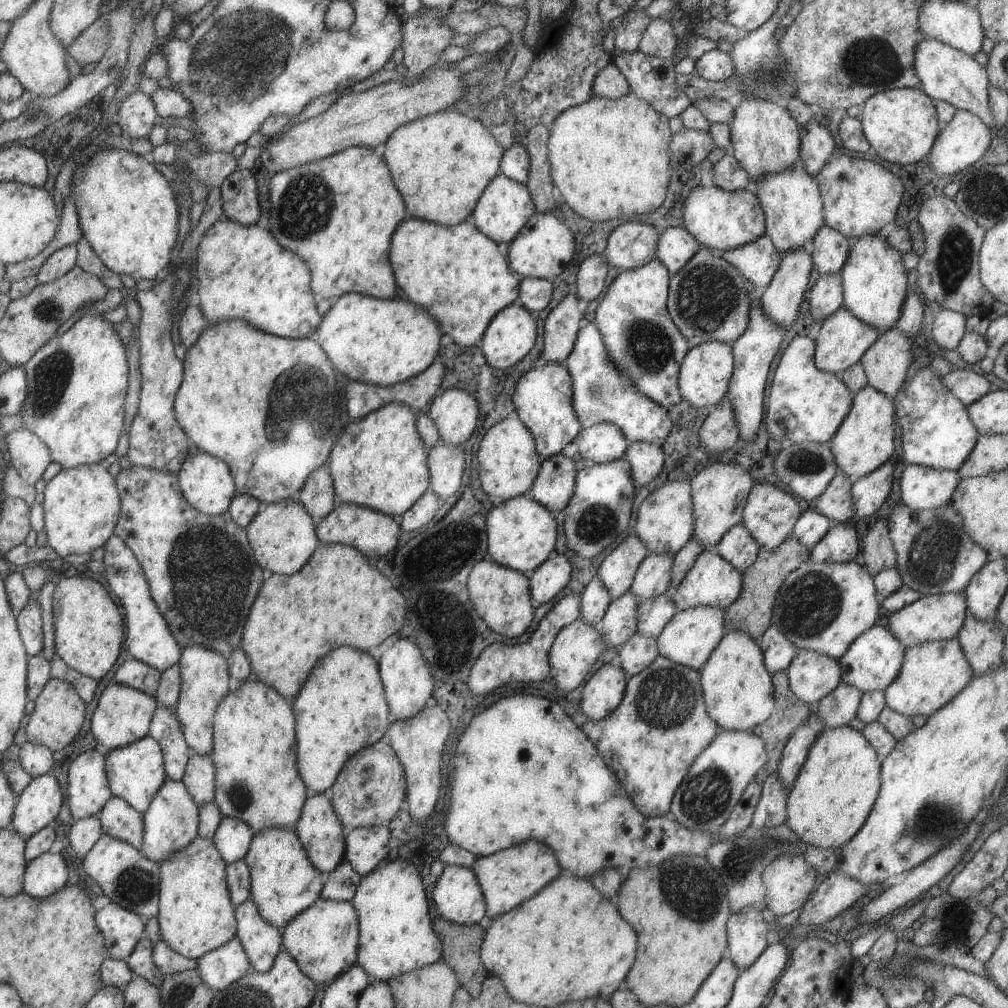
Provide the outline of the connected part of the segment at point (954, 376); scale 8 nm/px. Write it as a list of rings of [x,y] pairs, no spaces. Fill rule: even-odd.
[[[953,368],[941,378],[941,384],[966,407],[989,393],[989,382],[969,369]]]

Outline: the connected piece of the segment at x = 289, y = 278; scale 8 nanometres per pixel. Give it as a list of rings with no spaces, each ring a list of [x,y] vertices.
[[[222,216],[205,230],[197,246],[196,256],[197,306],[209,325],[245,318],[255,329],[275,334],[279,338],[285,336],[289,339],[306,339],[316,333],[322,319],[316,310],[317,297],[309,290],[307,264],[301,262],[297,254],[283,250],[265,228],[259,228],[256,223],[241,226]]]

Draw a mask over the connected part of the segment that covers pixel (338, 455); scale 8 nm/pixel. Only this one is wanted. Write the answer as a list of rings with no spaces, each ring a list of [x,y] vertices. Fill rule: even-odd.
[[[391,402],[364,418],[349,420],[331,448],[327,470],[339,503],[363,506],[387,516],[401,516],[429,489],[429,474],[424,445],[415,430],[415,416],[403,404]]]

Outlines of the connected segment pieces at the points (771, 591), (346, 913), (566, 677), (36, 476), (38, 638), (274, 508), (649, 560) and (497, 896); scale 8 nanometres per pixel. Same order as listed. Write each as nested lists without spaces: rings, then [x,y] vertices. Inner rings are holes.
[[[792,536],[783,540],[773,550],[760,547],[753,565],[747,566],[747,569],[741,572],[742,588],[739,597],[724,609],[723,628],[725,632],[741,631],[757,642],[771,624],[772,607],[775,603],[775,596],[779,591],[779,586],[781,586],[791,570],[794,570],[799,564],[808,559],[810,559],[809,549],[801,546]]]
[[[317,898],[311,906],[295,915],[281,929],[282,949],[312,982],[331,983],[356,964],[358,919],[351,902]]]
[[[576,618],[568,626],[565,626],[555,636],[551,644],[548,662],[549,662],[549,677],[553,680],[557,690],[565,690],[565,692],[573,691],[583,680],[585,676],[589,676],[591,667],[603,651],[601,636],[599,636],[599,629],[589,626],[581,620]]]
[[[25,428],[5,435],[8,459],[17,475],[29,485],[35,485],[51,463],[49,450],[43,442]]]
[[[37,590],[31,592],[27,606],[23,606],[16,615],[17,630],[28,656],[39,654],[43,648],[43,630],[37,594]]]
[[[295,498],[262,505],[260,512],[244,530],[252,557],[266,574],[275,572],[285,576],[297,572],[319,544],[316,526]]]
[[[648,554],[639,564],[629,592],[638,602],[653,600],[669,589],[673,557],[669,554]]]
[[[527,840],[515,844],[488,856],[479,856],[473,862],[472,872],[475,876],[485,902],[485,916],[489,920],[497,918],[499,912],[513,908],[515,904],[525,902],[533,894],[537,894],[549,880],[557,878],[561,868],[555,862],[555,856],[547,846],[535,840]]]

